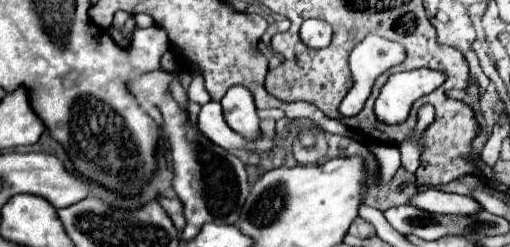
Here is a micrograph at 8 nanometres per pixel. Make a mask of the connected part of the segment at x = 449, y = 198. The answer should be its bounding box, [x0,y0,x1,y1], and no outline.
[409,189,481,217]

